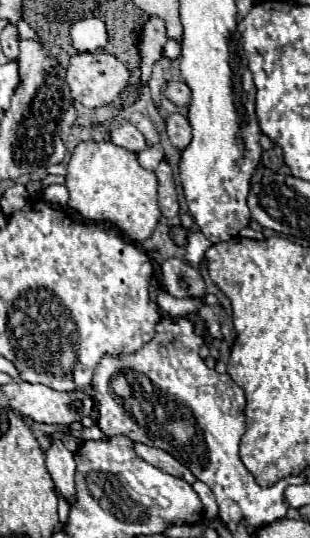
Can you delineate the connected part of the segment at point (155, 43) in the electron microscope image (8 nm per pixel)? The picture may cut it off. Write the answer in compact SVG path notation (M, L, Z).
M149 19L143 27L143 33L141 33L141 39L139 39L139 57L141 57L141 85L147 85L149 83L149 77L151 77L151 69L153 69L153 63L157 59L161 59L161 49L163 49L163 43L167 41L165 37L165 27L163 27L163 21L161 19Z

